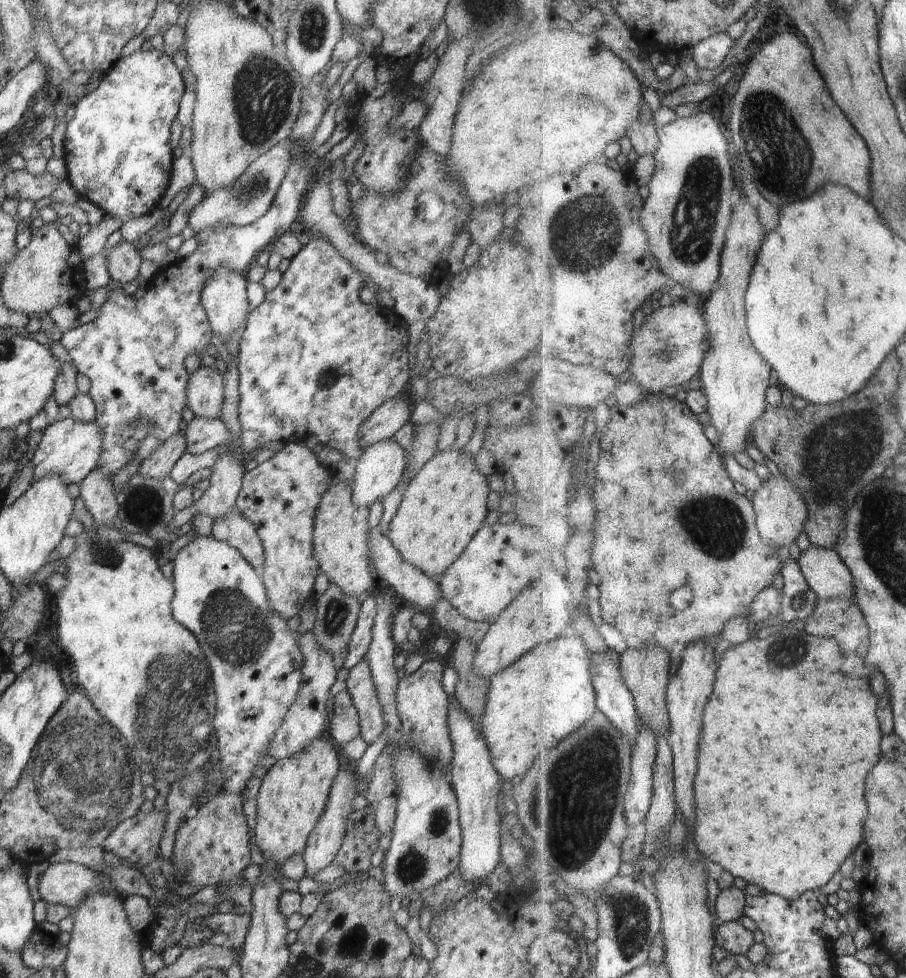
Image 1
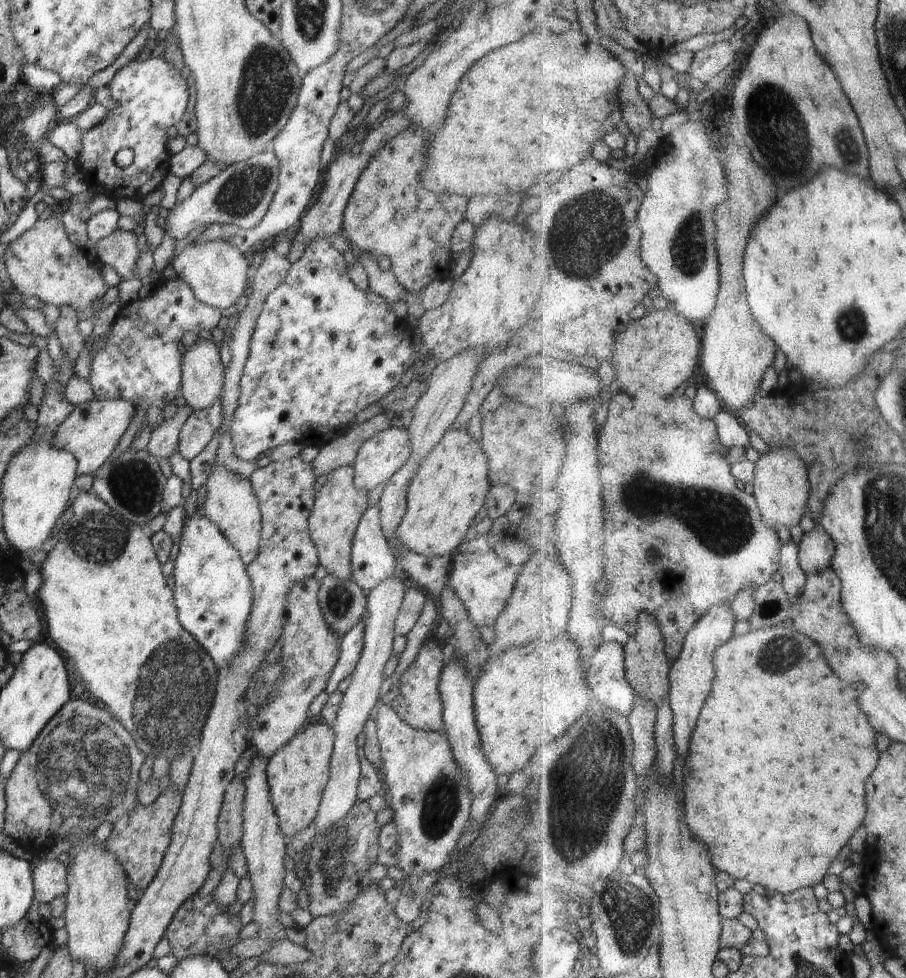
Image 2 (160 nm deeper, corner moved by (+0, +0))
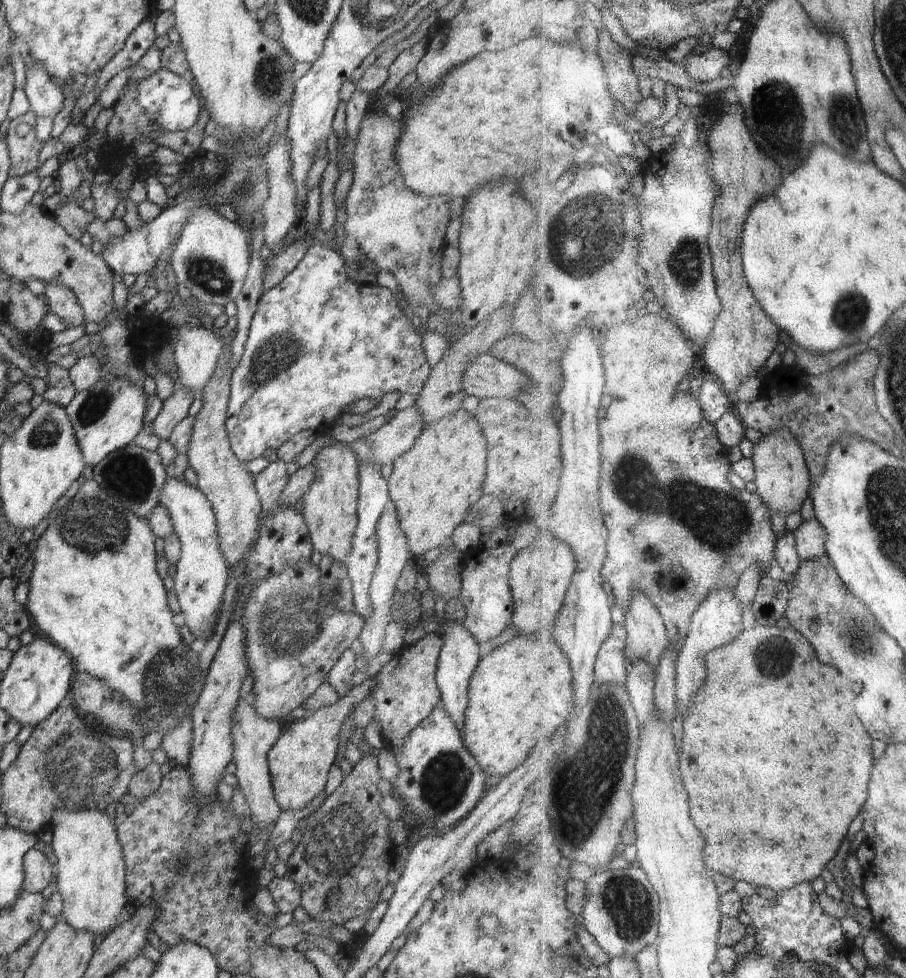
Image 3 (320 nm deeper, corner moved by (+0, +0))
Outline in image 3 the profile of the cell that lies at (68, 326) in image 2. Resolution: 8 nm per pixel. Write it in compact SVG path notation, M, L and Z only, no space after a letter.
M48 284L45 296L50 312L58 316L61 321L68 324L66 328L74 328L85 324L84 314L76 296L66 286Z

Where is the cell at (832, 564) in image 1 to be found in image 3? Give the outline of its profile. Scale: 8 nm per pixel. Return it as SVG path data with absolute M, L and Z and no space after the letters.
M817 517L804 521L794 534L797 537L797 550L803 562L827 555L829 533Z

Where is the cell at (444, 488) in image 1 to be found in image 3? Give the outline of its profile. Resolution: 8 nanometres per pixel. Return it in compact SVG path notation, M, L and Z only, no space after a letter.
M464 409L456 410L438 422L426 425L416 444L394 462L393 472L387 480L390 501L394 502L400 520L400 528L408 538L408 549L413 557L424 555L427 551L443 546L450 541L454 530L464 523L474 502L482 494L482 482L488 468L486 440L480 426L471 414Z

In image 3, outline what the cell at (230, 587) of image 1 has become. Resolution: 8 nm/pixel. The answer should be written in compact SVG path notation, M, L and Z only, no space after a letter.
M168 477L158 498L160 506L166 508L175 534L181 543L180 560L174 576L174 592L181 609L179 620L185 624L196 640L209 642L216 632L216 623L221 612L228 581L228 562L220 548L218 522L204 494L186 481Z

